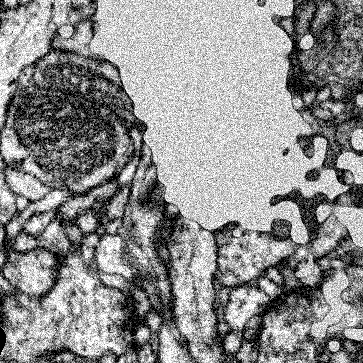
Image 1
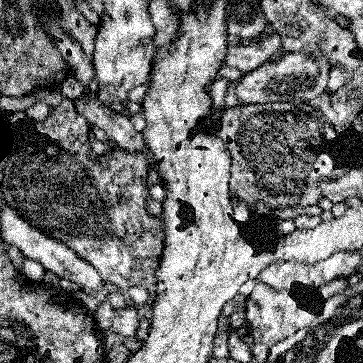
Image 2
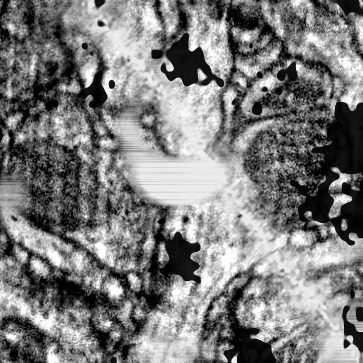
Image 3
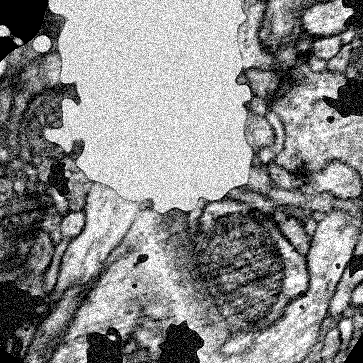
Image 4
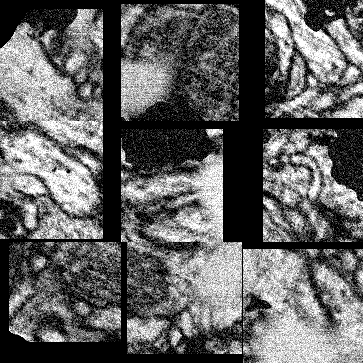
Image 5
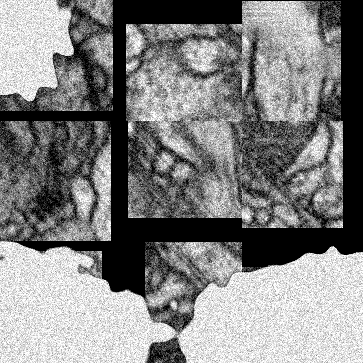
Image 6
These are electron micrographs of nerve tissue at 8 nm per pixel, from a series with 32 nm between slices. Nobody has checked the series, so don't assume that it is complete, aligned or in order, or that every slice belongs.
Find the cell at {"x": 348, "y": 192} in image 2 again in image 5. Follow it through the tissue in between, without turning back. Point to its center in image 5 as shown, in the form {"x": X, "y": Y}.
{"x": 296, "y": 83}

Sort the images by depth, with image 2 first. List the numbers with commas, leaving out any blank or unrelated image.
2, 3, 6, 1, 5, 4

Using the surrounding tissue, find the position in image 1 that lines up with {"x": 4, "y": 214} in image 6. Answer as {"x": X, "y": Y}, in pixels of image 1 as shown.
{"x": 336, "y": 92}

